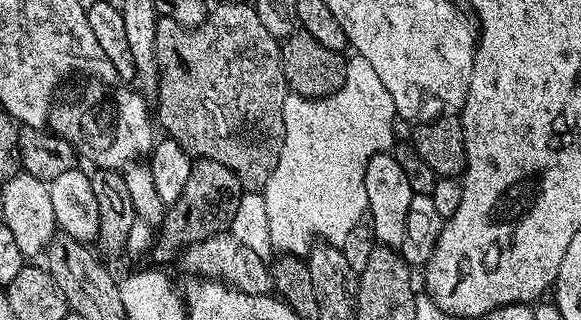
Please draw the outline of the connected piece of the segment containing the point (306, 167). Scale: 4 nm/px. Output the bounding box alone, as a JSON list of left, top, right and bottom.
[262,54,397,256]

